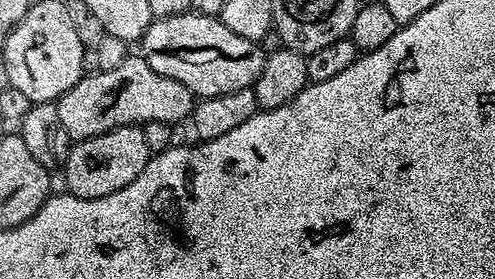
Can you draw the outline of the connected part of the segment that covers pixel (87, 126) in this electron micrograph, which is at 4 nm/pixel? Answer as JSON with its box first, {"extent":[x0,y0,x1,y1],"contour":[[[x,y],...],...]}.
{"extent":[55,55,195,142],"contour":[[[130,55],[119,67],[84,74],[71,91],[57,98],[55,104],[63,131],[74,142],[79,142],[124,125],[140,127],[147,123],[167,123],[176,126],[192,114],[195,98],[179,79],[167,79],[167,75],[159,75],[155,67],[147,64],[144,57]]]}

